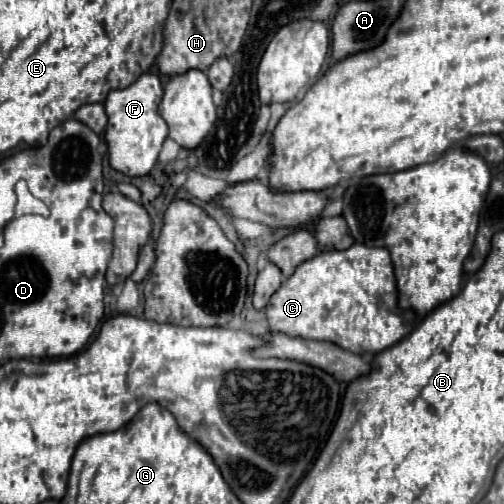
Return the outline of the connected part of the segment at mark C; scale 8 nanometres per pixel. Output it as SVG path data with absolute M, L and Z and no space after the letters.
M356 243L344 251L322 251L298 265L278 293L270 297L266 317L272 331L290 337L332 341L352 353L380 353L402 341L416 323L416 315L400 311L396 301L394 267L388 249Z

